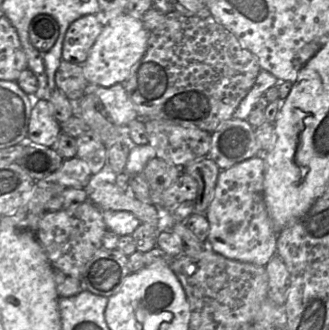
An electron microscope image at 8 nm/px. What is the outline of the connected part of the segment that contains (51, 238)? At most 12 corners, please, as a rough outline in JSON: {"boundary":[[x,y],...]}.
{"boundary":[[87,200],[46,212],[34,235],[54,269],[81,278],[103,247]]}

